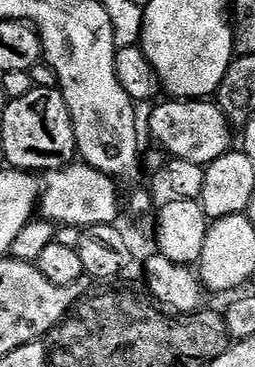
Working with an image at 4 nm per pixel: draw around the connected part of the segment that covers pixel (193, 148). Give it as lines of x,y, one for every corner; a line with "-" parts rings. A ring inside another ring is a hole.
165,100
162,106
154,105
149,114
149,134
169,153
170,159
191,161
206,167
219,156
230,153
233,142
231,123
213,100

